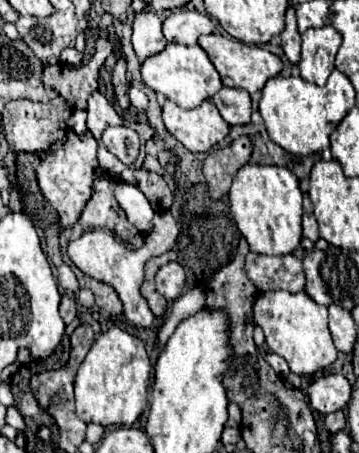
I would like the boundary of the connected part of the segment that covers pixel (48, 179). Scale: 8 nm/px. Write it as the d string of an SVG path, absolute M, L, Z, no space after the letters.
M71 132L71 140L61 142L59 148L53 148L49 152L43 154L41 158L41 166L37 168L37 182L39 188L45 196L45 200L57 210L59 214L59 222L51 228L45 230L45 238L47 238L47 256L55 266L61 266L61 250L57 244L57 236L61 228L67 228L71 224L75 224L85 208L85 202L91 196L91 182L93 182L93 168L98 167L97 154L98 141L93 138L91 132L85 134L73 134Z

